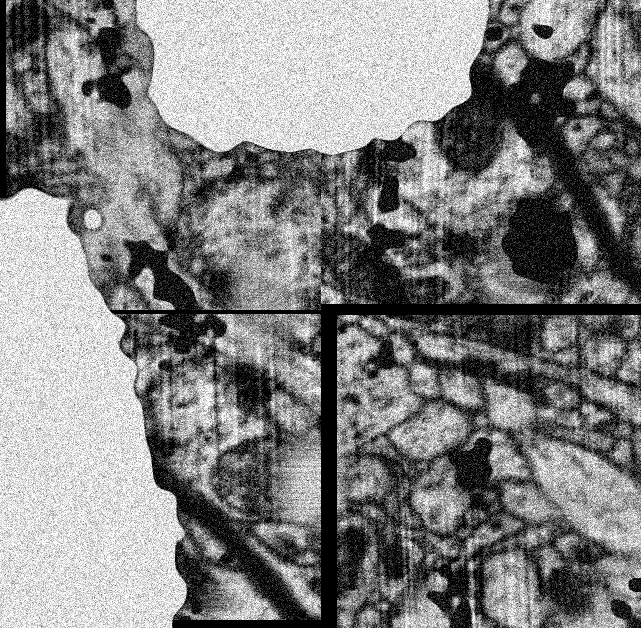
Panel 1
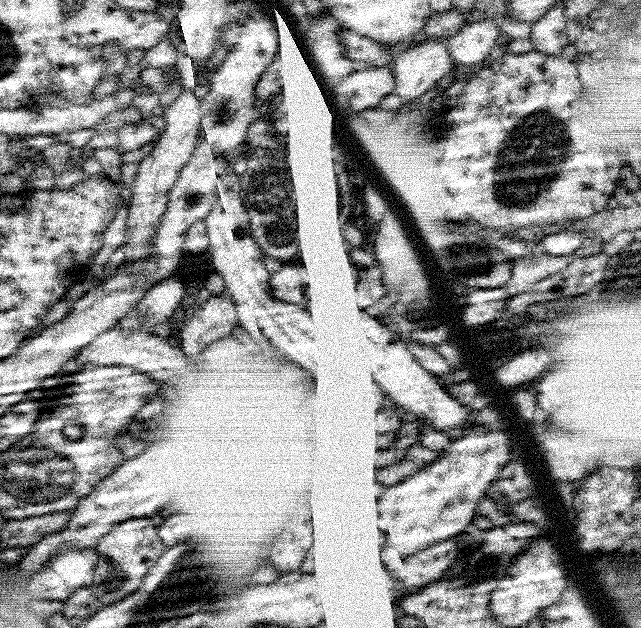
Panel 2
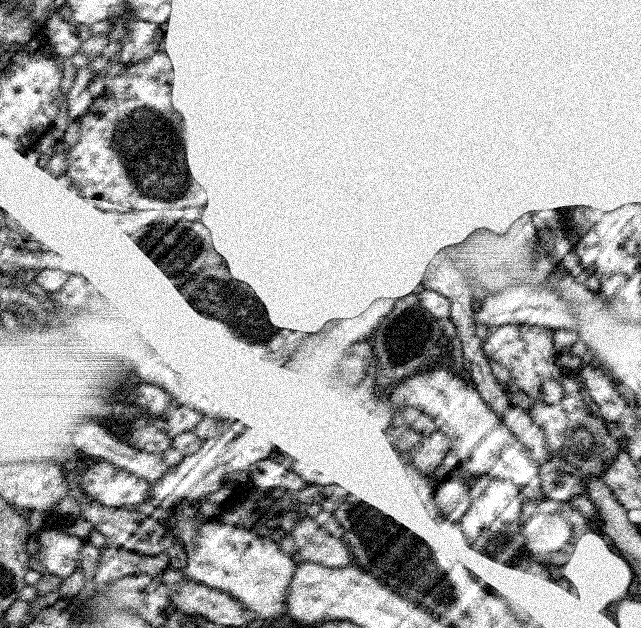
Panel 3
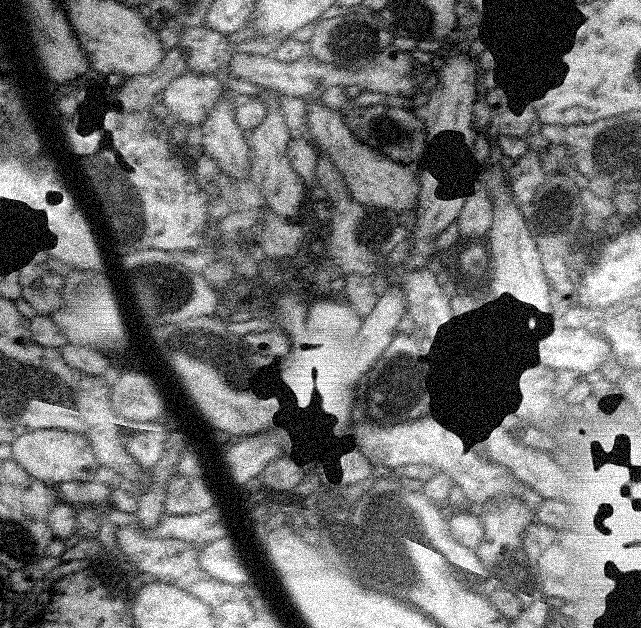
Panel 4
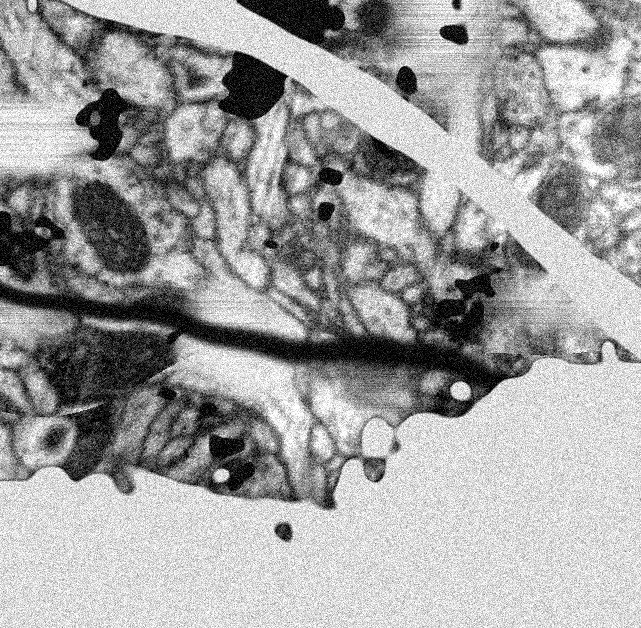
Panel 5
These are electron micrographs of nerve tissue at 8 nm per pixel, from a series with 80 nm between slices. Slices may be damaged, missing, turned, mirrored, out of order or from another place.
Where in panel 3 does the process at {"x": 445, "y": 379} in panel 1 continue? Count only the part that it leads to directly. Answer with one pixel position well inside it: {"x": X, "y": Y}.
{"x": 88, "y": 437}

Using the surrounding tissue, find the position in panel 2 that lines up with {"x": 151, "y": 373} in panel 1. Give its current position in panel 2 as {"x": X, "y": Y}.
{"x": 147, "y": 361}

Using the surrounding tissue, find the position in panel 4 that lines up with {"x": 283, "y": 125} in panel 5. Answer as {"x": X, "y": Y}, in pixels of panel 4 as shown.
{"x": 282, "y": 106}

